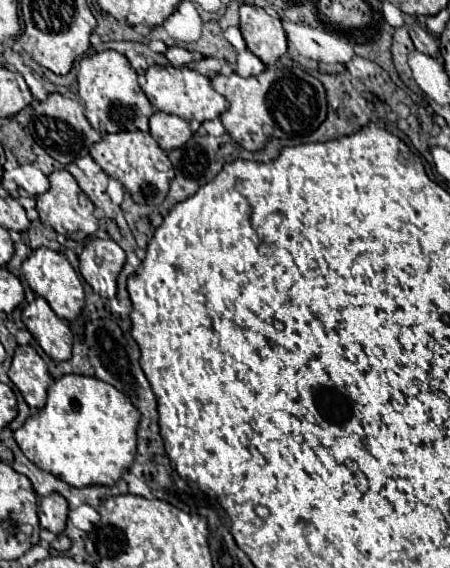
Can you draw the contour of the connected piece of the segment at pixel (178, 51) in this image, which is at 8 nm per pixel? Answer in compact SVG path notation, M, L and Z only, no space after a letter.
M172 46L172 48L168 48L168 50L164 52L164 56L168 58L168 62L170 62L172 66L184 66L184 64L192 62L192 54L190 54L188 50L180 48L180 46Z

